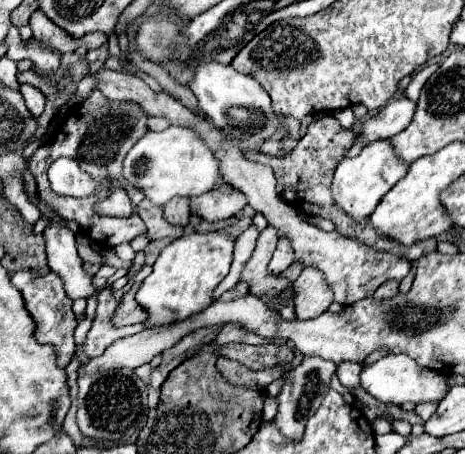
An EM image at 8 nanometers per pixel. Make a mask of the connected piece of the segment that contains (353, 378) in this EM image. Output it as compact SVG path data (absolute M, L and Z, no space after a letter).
M355 362L337 364L337 378L347 388L361 388L359 374L361 374L361 364L355 364Z

